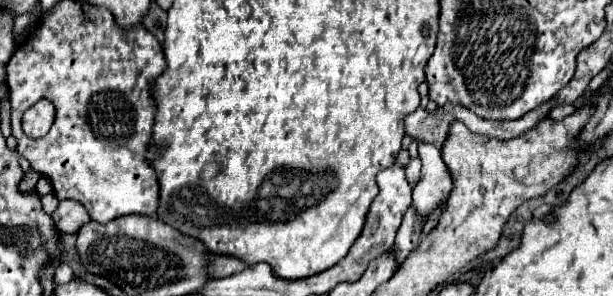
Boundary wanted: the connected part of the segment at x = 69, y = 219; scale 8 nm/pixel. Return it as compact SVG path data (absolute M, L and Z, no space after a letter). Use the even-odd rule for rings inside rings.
M62 200L56 212L52 214L52 218L54 218L54 224L58 226L60 236L78 232L78 228L90 220L90 216L86 216L84 206L74 200Z

